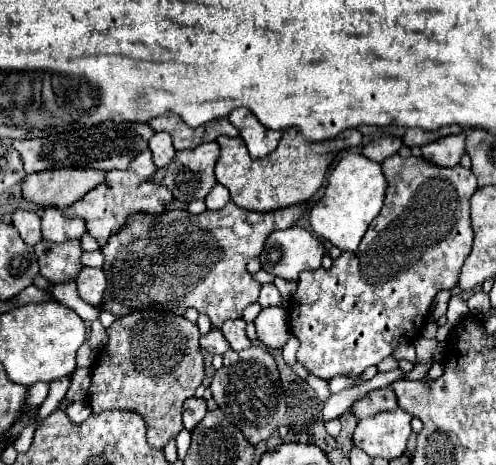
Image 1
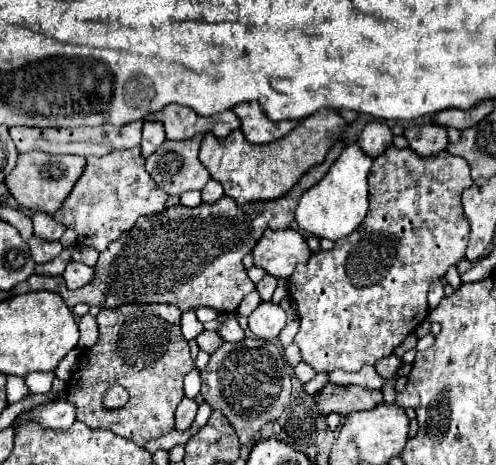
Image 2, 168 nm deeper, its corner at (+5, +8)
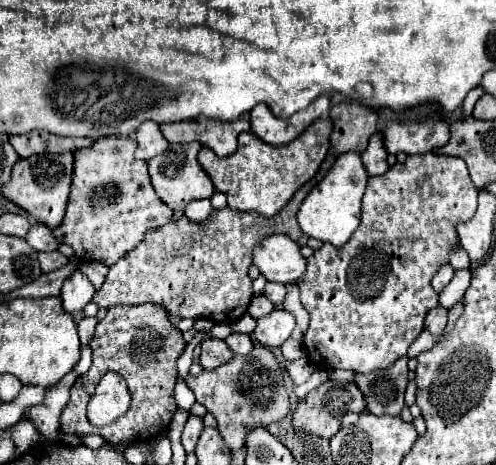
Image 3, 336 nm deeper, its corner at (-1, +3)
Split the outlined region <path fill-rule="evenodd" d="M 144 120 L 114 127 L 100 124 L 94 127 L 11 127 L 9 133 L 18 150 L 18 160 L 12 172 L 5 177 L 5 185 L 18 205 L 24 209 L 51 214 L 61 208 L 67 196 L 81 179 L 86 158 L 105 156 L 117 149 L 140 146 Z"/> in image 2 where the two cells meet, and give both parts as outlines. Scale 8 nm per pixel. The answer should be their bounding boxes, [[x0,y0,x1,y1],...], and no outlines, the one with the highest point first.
[[9,120,144,159],[4,152,86,215]]

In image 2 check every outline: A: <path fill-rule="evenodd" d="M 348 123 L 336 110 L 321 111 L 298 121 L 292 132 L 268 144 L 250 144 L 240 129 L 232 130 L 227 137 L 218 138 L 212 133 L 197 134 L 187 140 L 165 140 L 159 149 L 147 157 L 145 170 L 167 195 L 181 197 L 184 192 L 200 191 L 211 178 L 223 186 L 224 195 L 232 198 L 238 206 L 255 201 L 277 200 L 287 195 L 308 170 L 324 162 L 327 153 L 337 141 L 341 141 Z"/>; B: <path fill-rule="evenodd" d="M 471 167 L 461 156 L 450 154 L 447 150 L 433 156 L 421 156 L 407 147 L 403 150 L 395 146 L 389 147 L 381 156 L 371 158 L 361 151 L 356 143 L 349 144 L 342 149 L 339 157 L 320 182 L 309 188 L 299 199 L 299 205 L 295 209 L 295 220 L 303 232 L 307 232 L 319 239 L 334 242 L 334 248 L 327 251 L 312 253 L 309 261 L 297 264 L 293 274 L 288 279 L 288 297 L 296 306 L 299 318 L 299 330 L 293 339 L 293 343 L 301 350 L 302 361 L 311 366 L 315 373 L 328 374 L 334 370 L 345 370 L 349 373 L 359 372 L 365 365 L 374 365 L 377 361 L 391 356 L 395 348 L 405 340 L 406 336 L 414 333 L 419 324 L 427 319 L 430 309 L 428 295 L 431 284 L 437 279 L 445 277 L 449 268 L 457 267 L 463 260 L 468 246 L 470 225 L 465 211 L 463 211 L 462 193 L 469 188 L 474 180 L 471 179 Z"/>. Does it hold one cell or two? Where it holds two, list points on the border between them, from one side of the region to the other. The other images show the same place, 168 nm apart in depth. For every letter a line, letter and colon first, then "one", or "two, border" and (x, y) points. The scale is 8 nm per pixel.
A: two, border (204, 135), (199, 145), (198, 157), (211, 177)
B: two, border (374, 158), (367, 176), (367, 213), (350, 234), (334, 243)

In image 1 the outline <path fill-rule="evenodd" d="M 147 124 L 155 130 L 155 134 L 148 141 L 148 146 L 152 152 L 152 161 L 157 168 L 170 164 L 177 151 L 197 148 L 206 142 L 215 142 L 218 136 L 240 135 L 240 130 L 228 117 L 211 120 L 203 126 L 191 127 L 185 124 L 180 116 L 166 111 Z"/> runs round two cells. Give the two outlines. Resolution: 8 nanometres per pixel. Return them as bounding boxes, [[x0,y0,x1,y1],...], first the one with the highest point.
[[147,111,240,151],[148,131,176,168]]

